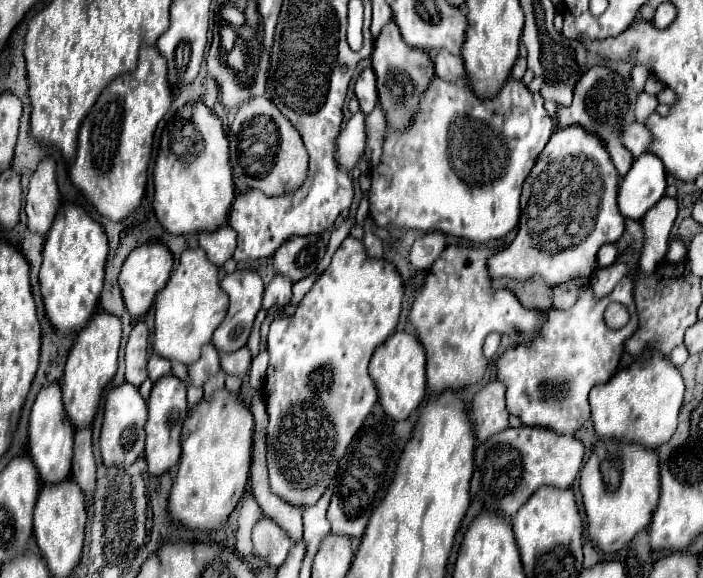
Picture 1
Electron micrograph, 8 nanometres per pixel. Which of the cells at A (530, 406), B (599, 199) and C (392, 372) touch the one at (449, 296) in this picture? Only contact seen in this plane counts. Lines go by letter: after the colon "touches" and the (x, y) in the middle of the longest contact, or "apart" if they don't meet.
A: touches (538, 328)
B: touches (487, 263)
C: touches (425, 358)

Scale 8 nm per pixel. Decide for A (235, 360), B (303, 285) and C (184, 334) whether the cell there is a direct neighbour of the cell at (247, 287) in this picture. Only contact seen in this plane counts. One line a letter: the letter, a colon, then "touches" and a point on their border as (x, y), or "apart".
A: touches (232, 351)
B: apart
C: touches (227, 309)

